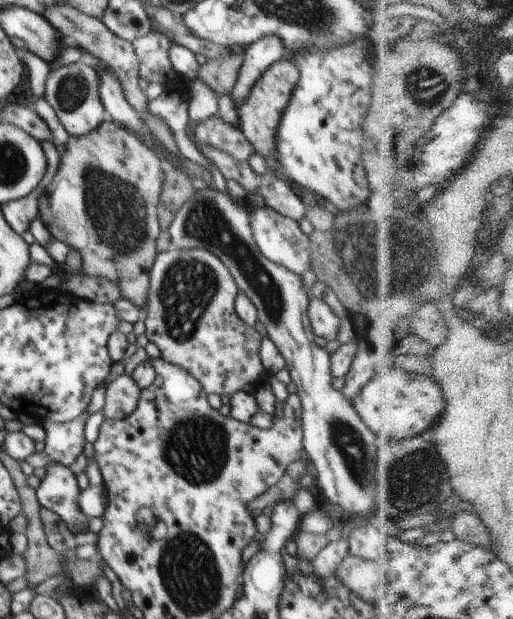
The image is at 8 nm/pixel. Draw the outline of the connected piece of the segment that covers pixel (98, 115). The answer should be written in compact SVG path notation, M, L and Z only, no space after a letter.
M77 62L51 70L45 84L45 100L70 136L87 135L98 128L108 115L99 95L100 74L97 68Z

